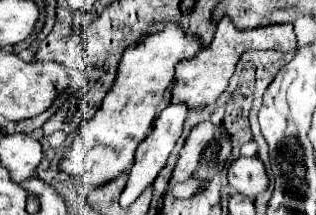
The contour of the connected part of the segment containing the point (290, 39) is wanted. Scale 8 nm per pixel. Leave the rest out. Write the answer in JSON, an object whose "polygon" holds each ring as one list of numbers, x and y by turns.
{"polygon":[[223,16,217,22,217,32,215,38,209,46,201,48,193,58,181,60,177,64,177,74,175,74,175,84,173,84,173,100,171,102,185,102,189,108,197,108,201,104,211,104,215,102,221,92,227,88,235,64,239,62,241,54,247,50,279,50,279,52,291,52,295,50,295,34,293,34,293,24,271,24,271,26,261,26,253,30,237,30,233,22]]}

